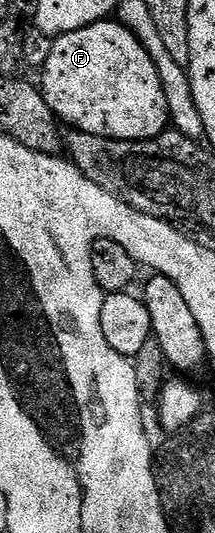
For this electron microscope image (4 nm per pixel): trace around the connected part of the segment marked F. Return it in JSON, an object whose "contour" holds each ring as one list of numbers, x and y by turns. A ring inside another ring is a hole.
{"contour":[[119,20,60,34,53,39,51,56,39,77,39,89,54,115,74,131,142,142,159,136,170,125,167,96,155,60]]}

